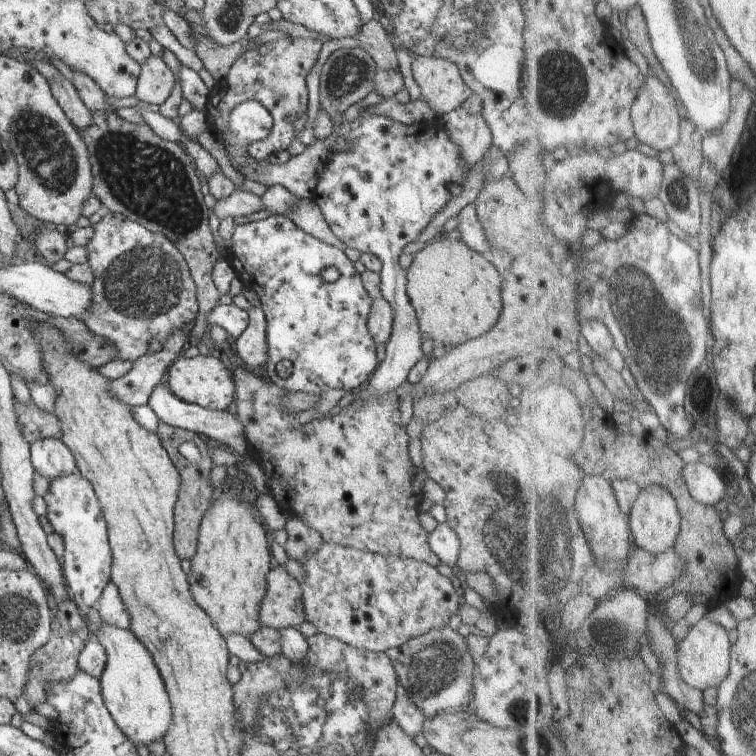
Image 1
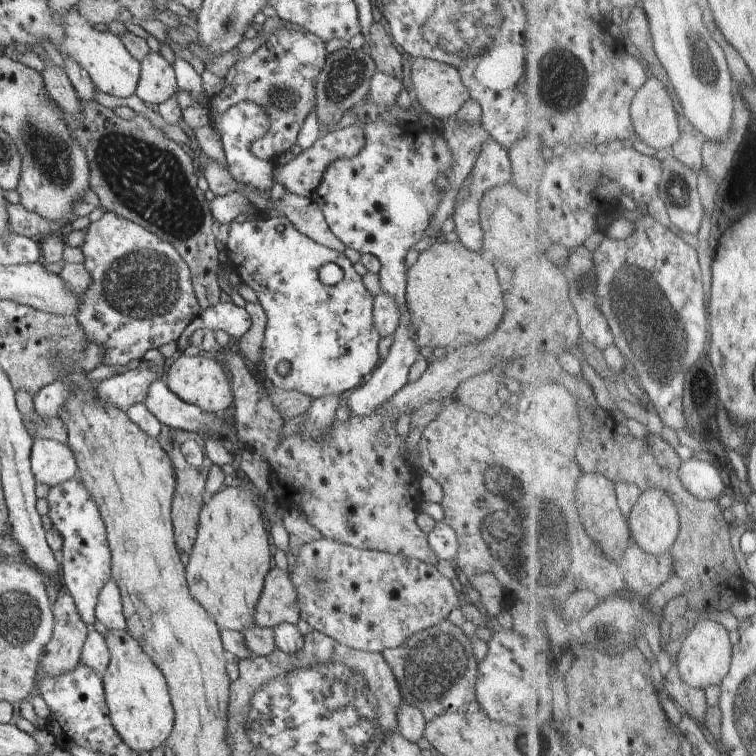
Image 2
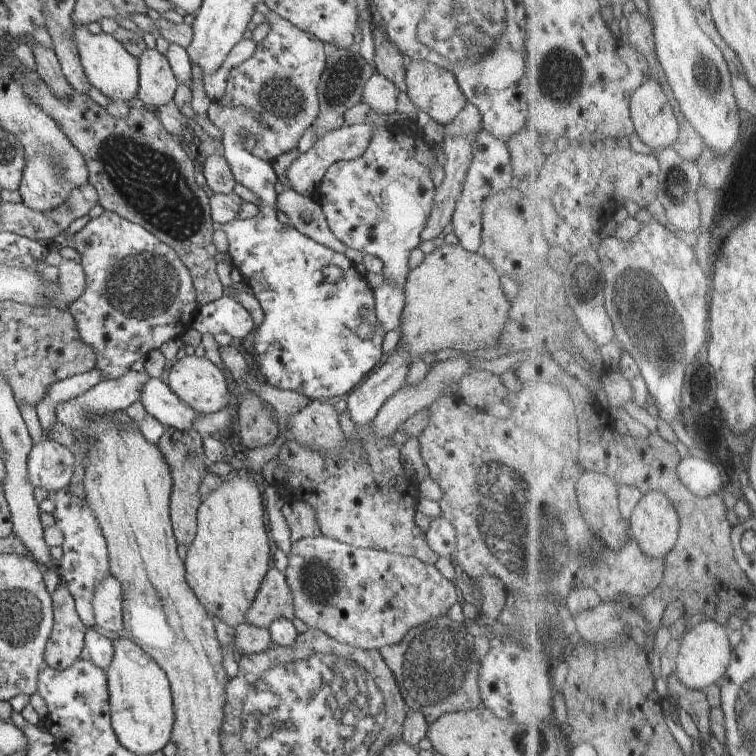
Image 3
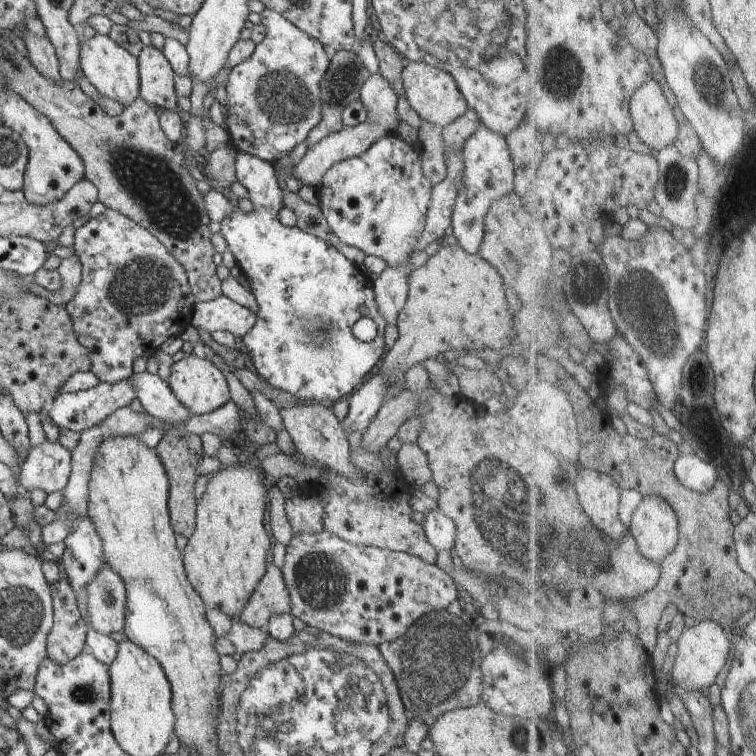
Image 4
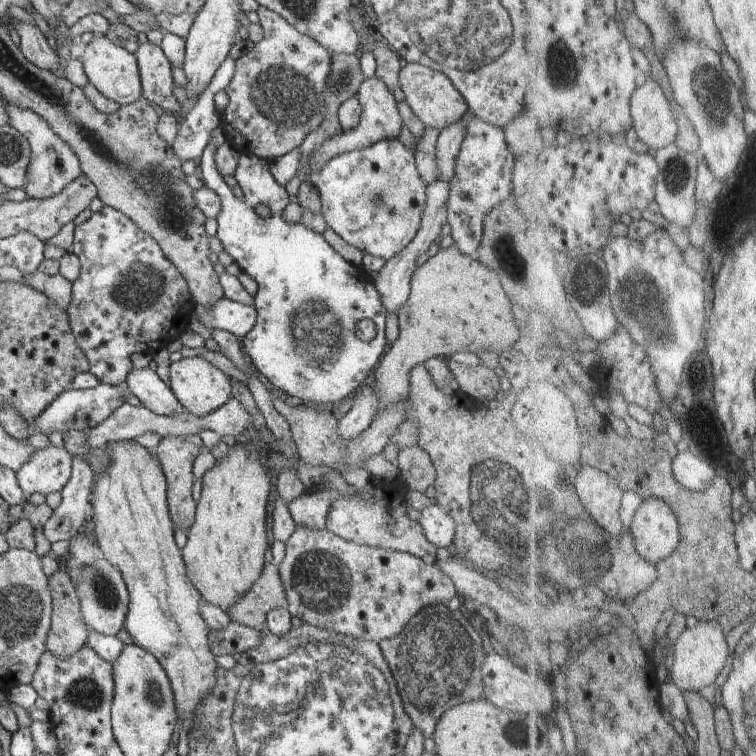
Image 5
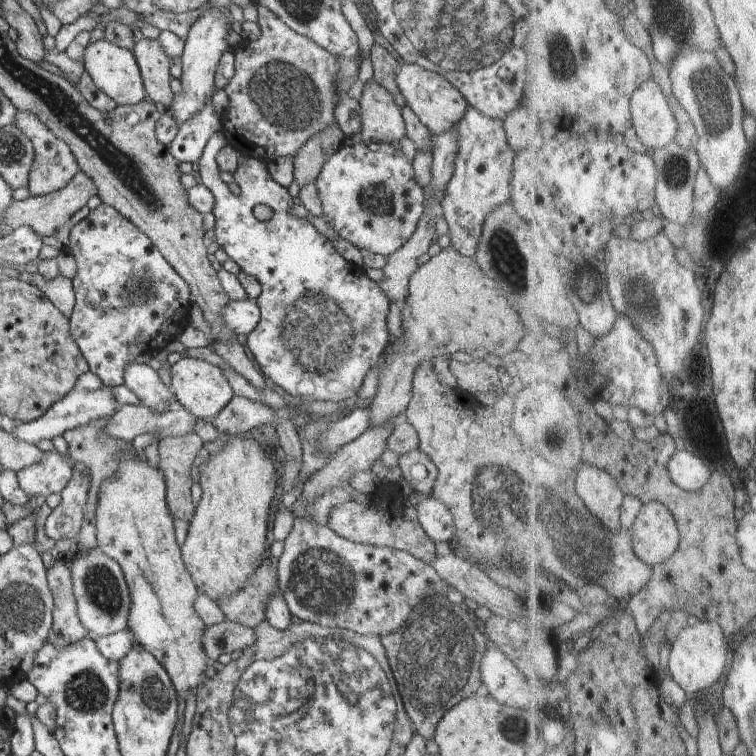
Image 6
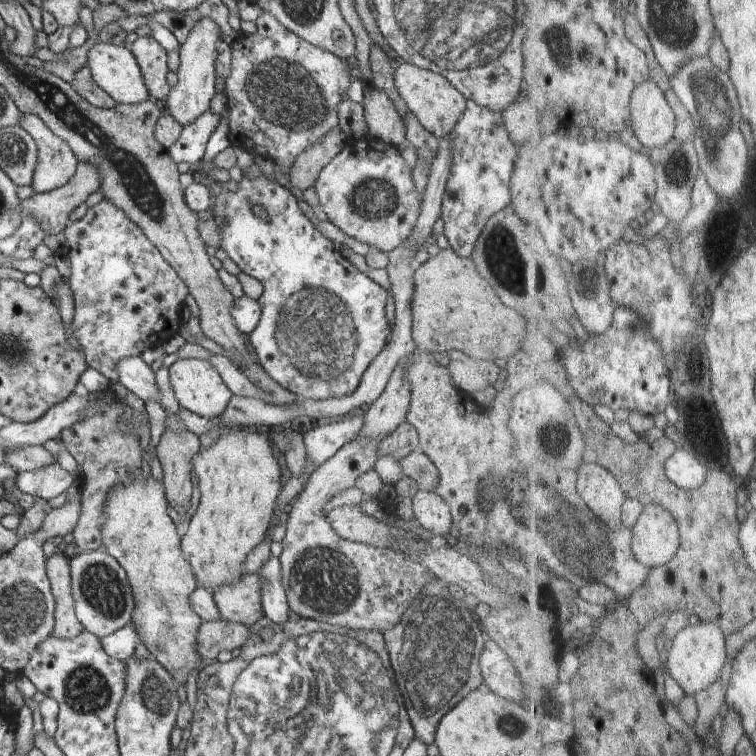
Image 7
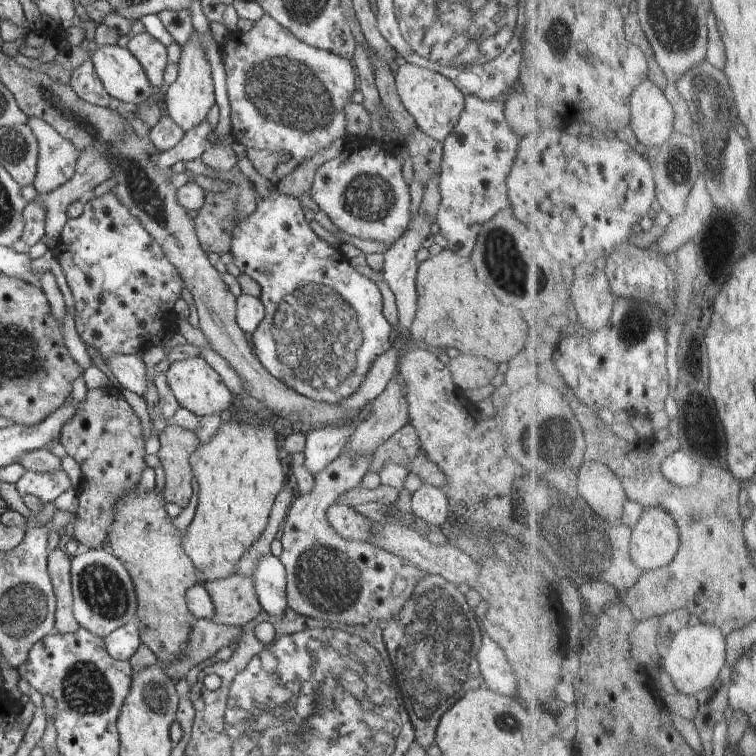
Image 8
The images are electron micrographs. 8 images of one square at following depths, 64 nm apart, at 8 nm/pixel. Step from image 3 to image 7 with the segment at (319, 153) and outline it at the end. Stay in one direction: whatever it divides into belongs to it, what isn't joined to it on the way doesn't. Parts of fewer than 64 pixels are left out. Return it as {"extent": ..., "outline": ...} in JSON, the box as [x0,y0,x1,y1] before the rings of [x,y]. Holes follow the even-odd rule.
{"extent":[362,88,407,149],"outline":[[[368,88],[362,106],[368,127],[367,139],[373,137],[377,144],[394,144],[399,149],[407,146],[404,119],[384,90]]]}

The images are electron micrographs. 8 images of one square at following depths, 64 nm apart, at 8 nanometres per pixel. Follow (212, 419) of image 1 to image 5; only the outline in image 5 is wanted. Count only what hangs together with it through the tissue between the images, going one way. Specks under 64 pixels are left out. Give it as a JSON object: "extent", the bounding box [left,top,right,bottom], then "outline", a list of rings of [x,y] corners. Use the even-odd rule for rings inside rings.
{"extent":[126,367,187,418],"outline":[[[132,367],[127,376],[126,386],[152,414],[167,418],[187,413],[169,385],[149,367]]]}

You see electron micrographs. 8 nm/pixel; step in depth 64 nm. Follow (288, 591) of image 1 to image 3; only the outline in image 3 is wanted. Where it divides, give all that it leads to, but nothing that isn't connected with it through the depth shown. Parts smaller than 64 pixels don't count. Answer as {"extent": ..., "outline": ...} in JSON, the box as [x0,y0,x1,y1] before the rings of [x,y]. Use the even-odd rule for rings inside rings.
{"extent":[246,567,294,628],"outline":[[[270,567],[260,590],[246,612],[246,623],[262,628],[270,628],[270,624],[278,618],[294,620],[294,602],[292,590],[288,586],[285,573],[276,567]]]}

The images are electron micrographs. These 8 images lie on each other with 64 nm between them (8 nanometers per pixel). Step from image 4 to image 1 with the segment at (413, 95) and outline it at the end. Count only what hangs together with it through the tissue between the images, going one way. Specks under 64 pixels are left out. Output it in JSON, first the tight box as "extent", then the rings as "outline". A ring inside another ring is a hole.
{"extent":[411,55,470,112],"outline":[[[416,55],[411,63],[412,76],[420,86],[421,99],[438,112],[456,110],[470,96],[458,66],[438,56]]]}

